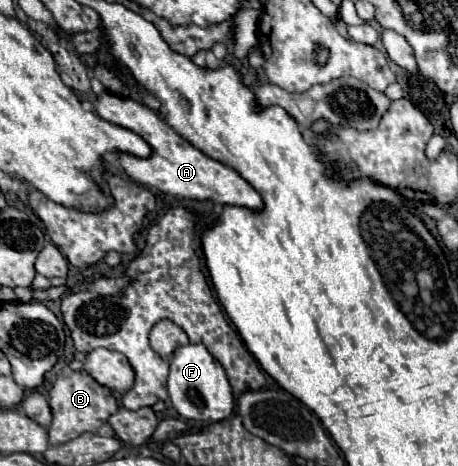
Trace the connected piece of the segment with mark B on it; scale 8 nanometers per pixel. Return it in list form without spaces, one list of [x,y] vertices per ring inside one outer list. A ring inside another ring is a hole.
[[[69,366],[63,368],[49,390],[51,408],[53,408],[53,424],[49,426],[49,444],[63,444],[77,438],[83,432],[93,432],[99,436],[115,436],[109,428],[107,418],[117,412],[117,402],[109,388],[97,384],[87,372],[75,372]]]

